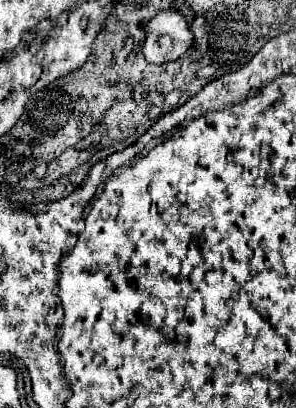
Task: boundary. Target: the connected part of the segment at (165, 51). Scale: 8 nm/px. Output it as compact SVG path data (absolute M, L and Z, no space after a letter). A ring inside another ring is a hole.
M168 10L148 22L144 56L152 64L178 60L192 46L192 40L184 16Z

